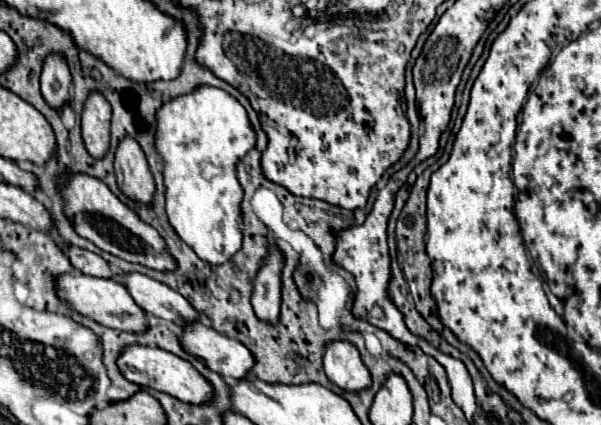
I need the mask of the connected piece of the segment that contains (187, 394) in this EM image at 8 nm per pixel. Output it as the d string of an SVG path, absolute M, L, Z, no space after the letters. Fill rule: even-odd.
M126 345L122 349L122 355L118 357L118 369L120 373L140 387L152 387L156 391L168 393L184 403L206 403L212 397L210 383L192 367L192 363L164 351L158 347L144 347L144 345Z

